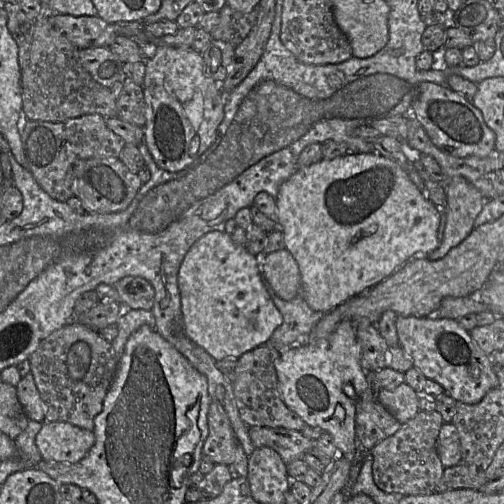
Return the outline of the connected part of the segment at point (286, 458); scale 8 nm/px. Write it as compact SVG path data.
M264 426L248 427L251 442L256 448L269 447L276 451L285 464L302 460L303 455L314 448L315 440L306 438L301 431Z

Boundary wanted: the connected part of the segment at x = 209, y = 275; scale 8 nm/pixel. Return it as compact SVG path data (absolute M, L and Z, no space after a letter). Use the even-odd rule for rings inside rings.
M211 231L200 237L185 255L178 273L184 332L213 359L238 359L244 353L267 344L283 317L273 303L262 277L259 259L246 247L234 243L225 232Z

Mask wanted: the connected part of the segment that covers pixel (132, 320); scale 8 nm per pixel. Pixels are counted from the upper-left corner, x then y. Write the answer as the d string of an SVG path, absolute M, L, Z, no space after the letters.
M125 309L119 317L116 327L118 334L111 342L113 351L119 359L124 352L125 344L130 335L140 327L147 325L155 329L156 321L151 310Z

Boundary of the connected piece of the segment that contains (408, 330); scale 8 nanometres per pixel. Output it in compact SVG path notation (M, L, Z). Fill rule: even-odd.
M398 316L396 329L399 346L413 361L413 365L428 379L432 379L457 402L476 404L498 385L491 356L483 353L470 333L457 320L430 317Z

